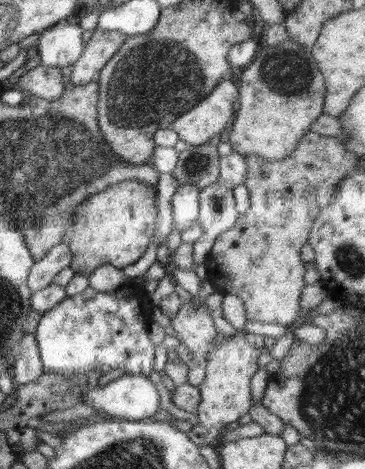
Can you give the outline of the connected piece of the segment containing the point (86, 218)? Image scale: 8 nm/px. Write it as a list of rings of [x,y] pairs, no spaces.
[[[126,180],[107,187],[85,199],[77,208],[74,225],[70,228],[68,243],[75,274],[89,276],[98,267],[110,264],[125,268],[146,253],[157,225],[155,189],[148,184]]]

